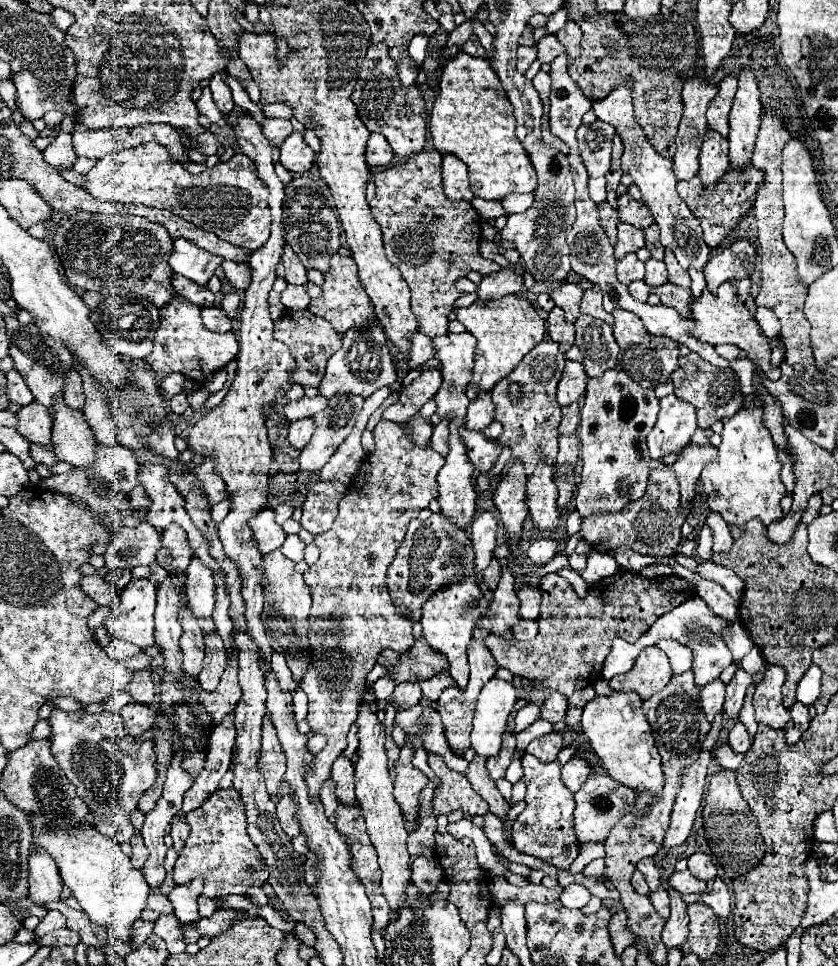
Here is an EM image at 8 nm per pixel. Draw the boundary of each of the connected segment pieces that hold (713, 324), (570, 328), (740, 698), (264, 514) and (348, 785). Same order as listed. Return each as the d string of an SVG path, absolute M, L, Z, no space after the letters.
M724 282L718 288L718 296L710 296L708 290L704 290L704 294L700 298L692 300L692 318L694 318L694 336L698 336L698 340L708 342L712 346L718 344L736 344L738 348L742 348L746 352L746 358L752 360L756 366L760 366L760 370L772 380L780 380L780 370L778 368L770 368L770 344L766 340L766 336L762 336L758 322L754 320L754 316L750 314L750 310L746 306L742 306L742 300L736 294L736 286L732 282Z
M554 308L548 314L548 334L550 338L560 346L560 350L566 354L570 346L574 344L574 324L566 322L562 316L562 308Z
M738 666L736 676L726 684L726 700L724 700L724 714L728 716L728 720L736 720L744 702L744 694L746 688L752 684L752 676L748 672L742 670L742 666Z
M270 508L258 512L258 516L254 516L250 522L248 522L250 530L252 530L252 538L256 540L258 544L258 550L262 554L268 554L268 552L274 552L276 548L280 548L284 544L284 530L282 526L278 526L274 522L274 512Z
M340 754L336 762L332 764L332 778L336 782L336 798L342 804L356 804L354 768L352 768L352 762L344 754Z

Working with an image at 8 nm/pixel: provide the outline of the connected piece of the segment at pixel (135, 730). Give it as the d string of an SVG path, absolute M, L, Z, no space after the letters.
M128 704L122 708L120 716L124 718L124 724L132 736L142 736L146 730L154 726L158 712L144 704Z

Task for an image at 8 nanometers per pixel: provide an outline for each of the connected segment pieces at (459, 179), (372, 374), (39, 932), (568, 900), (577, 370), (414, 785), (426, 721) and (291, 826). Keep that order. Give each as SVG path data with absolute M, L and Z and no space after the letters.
M444 156L444 160L442 160L442 180L444 180L444 194L450 200L470 202L474 198L474 194L470 190L468 170L466 170L466 166L462 166L462 162L456 156Z
M374 322L374 326L366 332L350 330L346 332L346 336L342 336L342 348L328 360L326 374L322 382L318 384L318 392L326 398L334 394L342 394L342 392L368 398L376 390L384 386L392 386L394 382L396 382L396 368L394 368L394 362L386 346L386 334L382 326Z
M50 910L50 912L40 920L40 924L36 926L34 936L36 936L36 938L42 938L44 934L48 934L48 932L52 932L52 930L56 930L56 928L62 928L62 926L66 926L64 916L62 916L58 910Z
M571 884L564 888L560 900L569 909L581 909L588 904L590 892L582 884Z
M566 360L566 368L558 382L558 402L560 406L578 402L586 392L586 372L580 362Z
M410 742L404 744L400 758L396 762L396 782L394 782L394 798L400 804L406 820L416 820L420 810L420 792L426 788L428 778L414 768L414 746Z
M416 704L412 708L398 710L396 712L396 724L404 732L416 732L424 740L426 752L444 756L446 764L460 764L460 772L464 774L468 760L464 760L462 756L456 756L450 750L446 736L444 736L444 726L442 726L440 714L436 710L432 710L428 706L420 706L420 704Z
M282 796L282 798L278 800L278 804L276 804L276 814L278 814L278 820L280 820L284 832L286 832L290 838L294 838L294 836L300 834L300 828L298 828L296 816L294 816L294 814L296 814L296 804L292 802L290 796Z

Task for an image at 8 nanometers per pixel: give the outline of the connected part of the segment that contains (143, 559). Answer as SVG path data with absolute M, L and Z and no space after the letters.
M146 522L134 528L120 528L106 552L106 568L134 568L142 564L152 564L160 548L158 530Z

